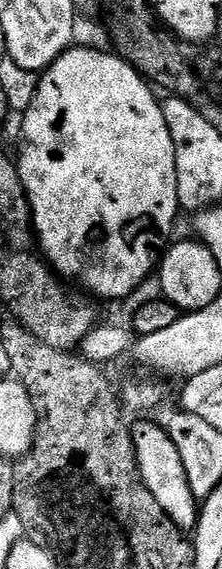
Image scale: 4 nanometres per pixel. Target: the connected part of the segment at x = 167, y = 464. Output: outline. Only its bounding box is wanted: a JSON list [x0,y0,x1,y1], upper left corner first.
[132,423,200,533]

